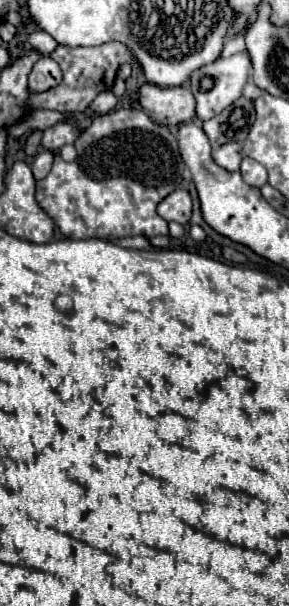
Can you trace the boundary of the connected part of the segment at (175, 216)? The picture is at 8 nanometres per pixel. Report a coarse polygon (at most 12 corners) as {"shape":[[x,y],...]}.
{"shape":[[174,190],[158,204],[166,222],[188,224],[192,200],[186,190]]}

